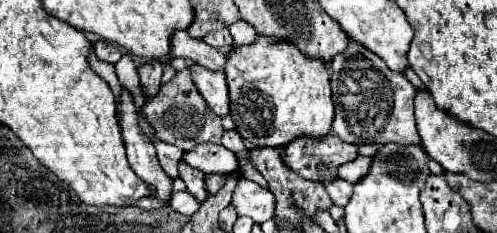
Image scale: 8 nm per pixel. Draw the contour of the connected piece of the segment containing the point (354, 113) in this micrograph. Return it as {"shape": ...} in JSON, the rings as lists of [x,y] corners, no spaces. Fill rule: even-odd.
{"shape":[[[348,38],[344,54],[332,58],[332,100],[336,108],[332,130],[344,140],[354,144],[420,144],[420,136],[414,124],[412,98],[416,88],[406,80],[402,72],[386,68],[384,60],[374,52],[368,52],[362,44]]]}

